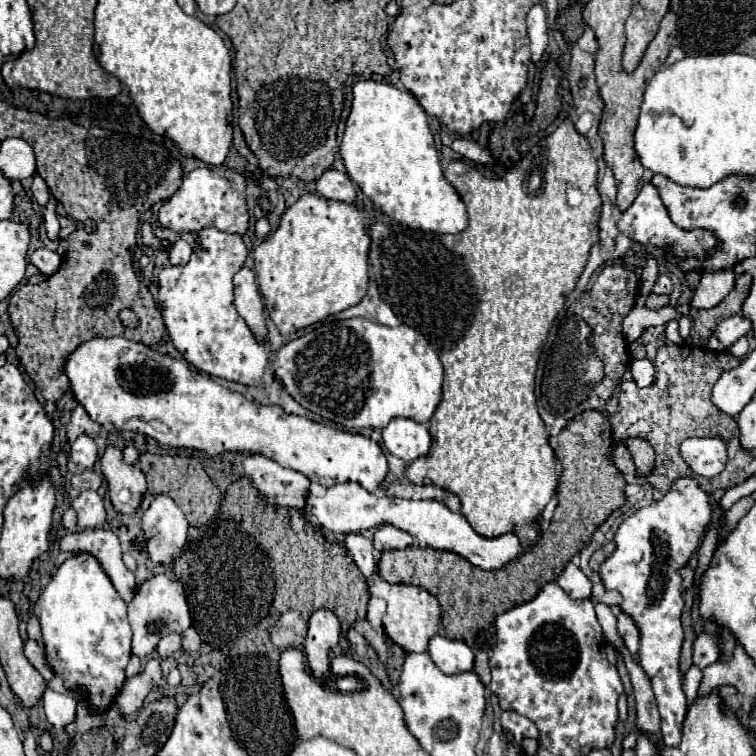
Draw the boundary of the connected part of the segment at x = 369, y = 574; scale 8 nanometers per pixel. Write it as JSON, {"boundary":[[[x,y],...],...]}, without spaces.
{"boundary":[[[347,534],[347,538],[343,540],[343,544],[347,546],[349,556],[355,560],[355,564],[359,566],[361,574],[371,580],[375,574],[375,558],[373,558],[373,542],[369,538],[365,538],[363,534]]]}

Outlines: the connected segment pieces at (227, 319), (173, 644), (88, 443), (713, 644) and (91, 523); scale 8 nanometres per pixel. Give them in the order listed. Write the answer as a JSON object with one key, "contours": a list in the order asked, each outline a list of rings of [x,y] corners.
{"contours":[[[[215,228],[201,230],[199,238],[201,238],[201,248],[193,252],[191,260],[185,266],[169,266],[169,270],[159,272],[159,310],[163,314],[167,334],[173,346],[197,370],[207,372],[209,376],[233,380],[245,386],[257,386],[261,384],[263,372],[269,364],[271,344],[267,340],[257,342],[251,328],[237,314],[235,304],[233,304],[233,282],[231,282],[235,272],[243,266],[247,258],[247,248],[239,234],[227,234]]],[[[175,632],[163,636],[163,638],[159,640],[159,644],[157,644],[157,652],[161,654],[161,658],[169,658],[169,656],[175,654],[179,648],[181,648],[181,636],[175,634]]],[[[81,434],[71,444],[69,456],[79,468],[93,468],[93,464],[97,462],[97,444],[95,444],[95,440],[87,434]]],[[[701,634],[693,642],[693,664],[699,666],[701,670],[713,662],[719,660],[719,648],[717,640],[709,634]]],[[[85,490],[83,494],[79,494],[71,506],[77,510],[79,514],[79,528],[101,528],[105,522],[105,506],[103,500],[99,498],[99,494],[95,490]]]]}

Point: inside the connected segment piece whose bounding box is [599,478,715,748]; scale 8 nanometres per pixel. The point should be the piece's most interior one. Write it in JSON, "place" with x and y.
{"place":[655,542]}

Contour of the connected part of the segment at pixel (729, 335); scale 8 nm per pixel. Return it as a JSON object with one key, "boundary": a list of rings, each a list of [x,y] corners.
{"boundary":[[[737,314],[737,316],[731,316],[727,320],[723,320],[719,326],[717,326],[717,340],[723,344],[723,348],[729,348],[731,344],[735,344],[741,336],[745,336],[747,332],[751,330],[751,320]]]}

